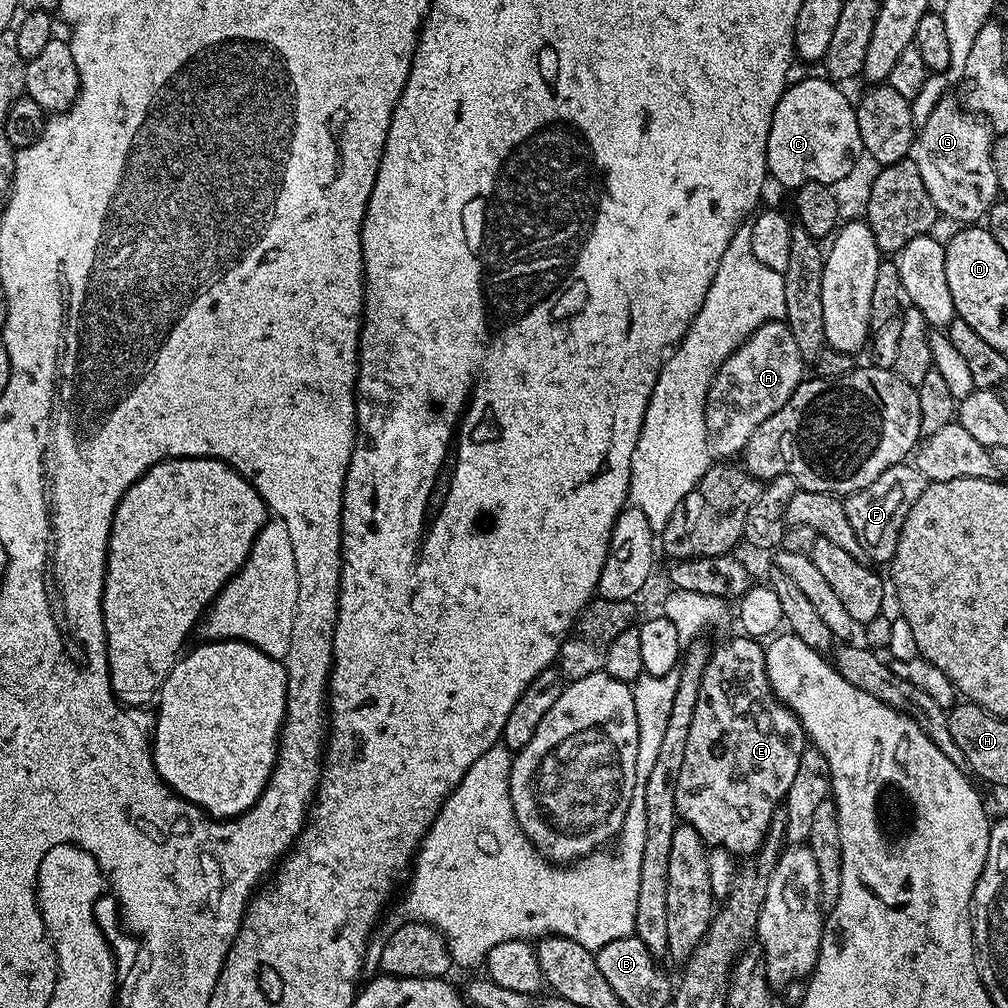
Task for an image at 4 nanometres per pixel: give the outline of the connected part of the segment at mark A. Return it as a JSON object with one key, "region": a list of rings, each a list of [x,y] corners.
{"region":[[[773,322],[764,324],[735,352],[726,358],[726,362],[716,371],[716,377],[712,379],[712,385],[706,398],[704,407],[704,421],[706,422],[706,434],[708,435],[708,447],[720,458],[732,458],[735,454],[743,453],[746,442],[770,414],[774,414],[794,394],[794,390],[805,379],[806,361],[798,350],[798,342],[794,342],[794,334],[790,334],[787,323]]]}

